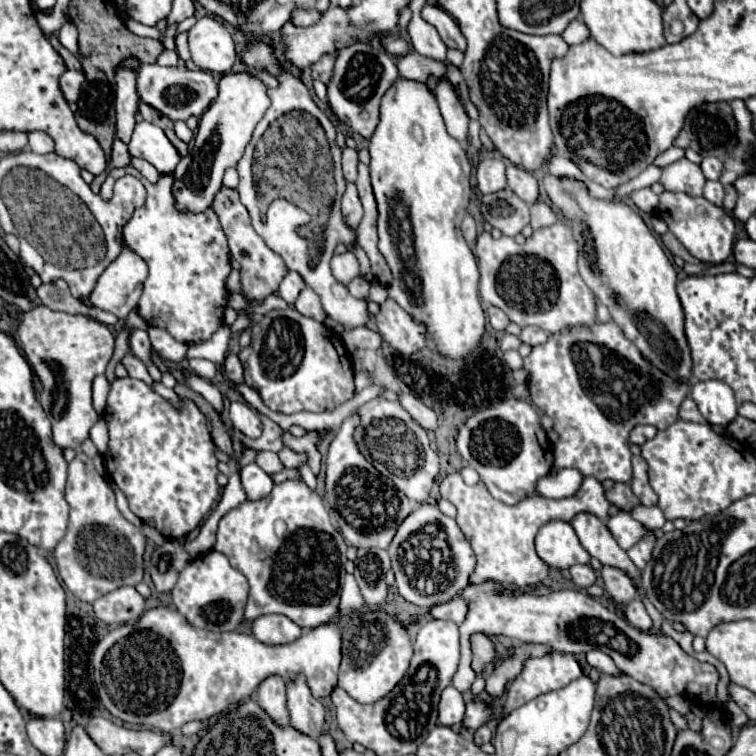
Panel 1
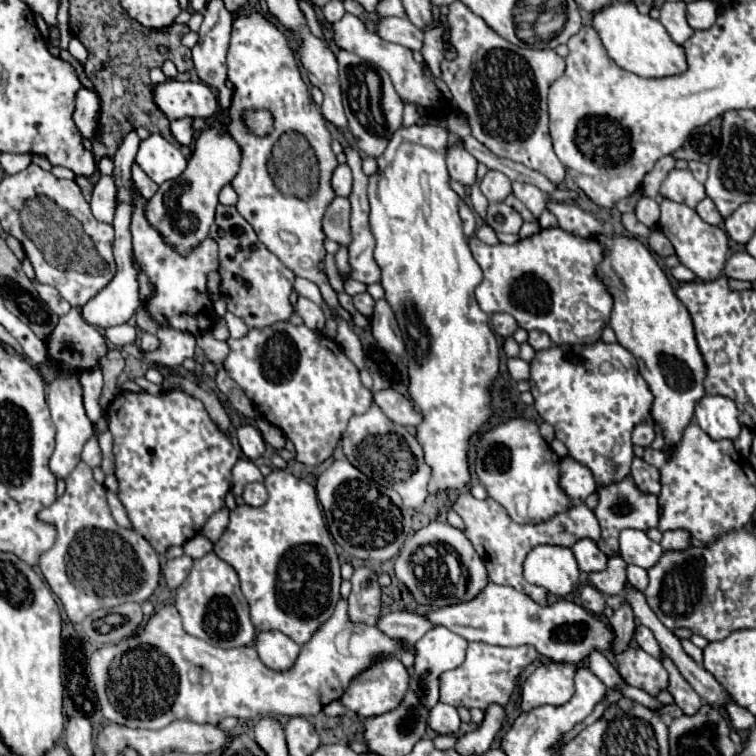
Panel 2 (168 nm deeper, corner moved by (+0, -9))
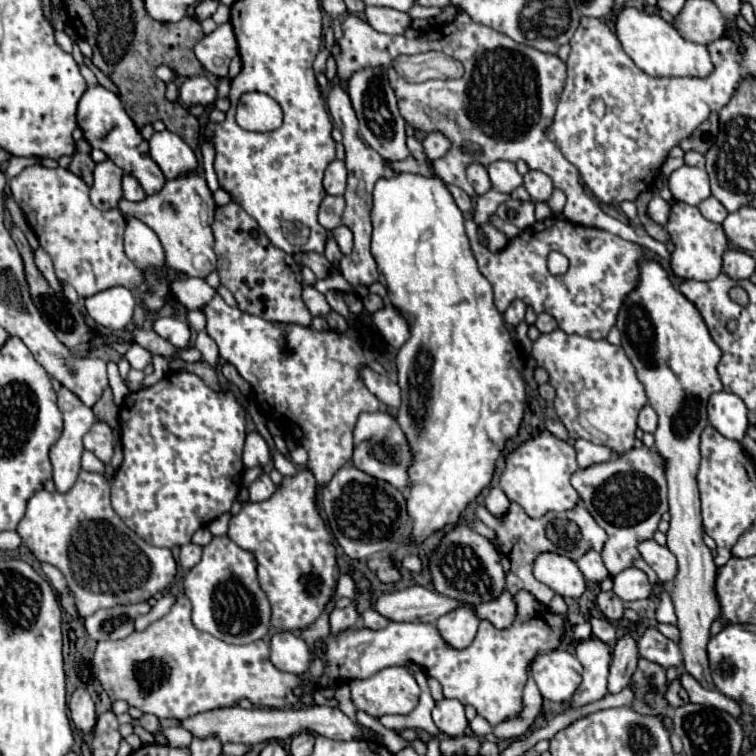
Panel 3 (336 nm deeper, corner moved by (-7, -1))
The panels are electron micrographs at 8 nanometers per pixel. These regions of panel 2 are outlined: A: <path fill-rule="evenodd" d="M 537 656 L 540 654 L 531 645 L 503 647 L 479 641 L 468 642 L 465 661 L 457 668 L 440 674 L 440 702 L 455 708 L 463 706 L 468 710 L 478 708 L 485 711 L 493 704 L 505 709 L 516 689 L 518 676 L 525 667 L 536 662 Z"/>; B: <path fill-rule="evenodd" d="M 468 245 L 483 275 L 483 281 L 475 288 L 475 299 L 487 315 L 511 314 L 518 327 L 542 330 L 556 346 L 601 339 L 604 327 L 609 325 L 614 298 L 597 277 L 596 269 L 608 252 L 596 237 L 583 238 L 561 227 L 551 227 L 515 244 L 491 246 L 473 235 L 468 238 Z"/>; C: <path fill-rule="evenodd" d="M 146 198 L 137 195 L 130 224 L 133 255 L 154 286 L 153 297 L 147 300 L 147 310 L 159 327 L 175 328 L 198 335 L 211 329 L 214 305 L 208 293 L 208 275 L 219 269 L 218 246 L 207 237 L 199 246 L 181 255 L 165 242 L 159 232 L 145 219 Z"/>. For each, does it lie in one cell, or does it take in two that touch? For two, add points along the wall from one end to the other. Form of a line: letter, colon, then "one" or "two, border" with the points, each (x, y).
A: one
B: one
C: one

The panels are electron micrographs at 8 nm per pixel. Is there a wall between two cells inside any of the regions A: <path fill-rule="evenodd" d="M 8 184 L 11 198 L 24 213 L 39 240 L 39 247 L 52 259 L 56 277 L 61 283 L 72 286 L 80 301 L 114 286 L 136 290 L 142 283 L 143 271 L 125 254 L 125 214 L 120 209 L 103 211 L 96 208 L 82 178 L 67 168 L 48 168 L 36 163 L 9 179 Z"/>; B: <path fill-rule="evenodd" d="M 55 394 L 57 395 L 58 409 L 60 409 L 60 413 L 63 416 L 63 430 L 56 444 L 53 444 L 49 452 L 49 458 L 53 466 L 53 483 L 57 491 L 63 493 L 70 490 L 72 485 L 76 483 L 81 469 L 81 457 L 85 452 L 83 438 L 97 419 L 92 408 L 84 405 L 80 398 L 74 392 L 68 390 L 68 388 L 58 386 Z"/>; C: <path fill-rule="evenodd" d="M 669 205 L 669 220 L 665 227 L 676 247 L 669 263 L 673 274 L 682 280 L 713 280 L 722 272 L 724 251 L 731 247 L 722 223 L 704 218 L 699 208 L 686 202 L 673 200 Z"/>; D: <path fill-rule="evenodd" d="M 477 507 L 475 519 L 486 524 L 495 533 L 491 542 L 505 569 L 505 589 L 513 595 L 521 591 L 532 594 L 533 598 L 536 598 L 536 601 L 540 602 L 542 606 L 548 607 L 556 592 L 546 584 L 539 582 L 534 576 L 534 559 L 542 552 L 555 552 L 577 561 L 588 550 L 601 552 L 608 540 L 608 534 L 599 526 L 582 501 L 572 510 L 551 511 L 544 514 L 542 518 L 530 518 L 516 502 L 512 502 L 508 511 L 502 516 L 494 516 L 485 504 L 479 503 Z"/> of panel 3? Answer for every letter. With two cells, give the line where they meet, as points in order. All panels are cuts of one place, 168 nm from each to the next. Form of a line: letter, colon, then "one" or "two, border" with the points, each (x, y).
A: one
B: one
C: one
D: one

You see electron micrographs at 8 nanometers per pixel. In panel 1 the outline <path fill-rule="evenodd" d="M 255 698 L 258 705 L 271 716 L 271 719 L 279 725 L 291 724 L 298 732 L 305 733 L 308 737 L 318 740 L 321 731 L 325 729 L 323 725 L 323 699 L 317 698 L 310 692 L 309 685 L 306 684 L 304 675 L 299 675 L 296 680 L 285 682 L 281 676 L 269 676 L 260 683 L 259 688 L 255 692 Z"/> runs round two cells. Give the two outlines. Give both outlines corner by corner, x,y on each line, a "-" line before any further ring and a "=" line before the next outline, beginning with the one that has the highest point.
299,675
296,680
286,682
287,708
289,708
291,726
298,732
305,733
308,737
318,740
323,725
323,699
317,698
310,692
304,675
=
269,676
260,683
255,692
258,705
271,716
279,725
290,722
289,708
287,708
286,682
281,676

